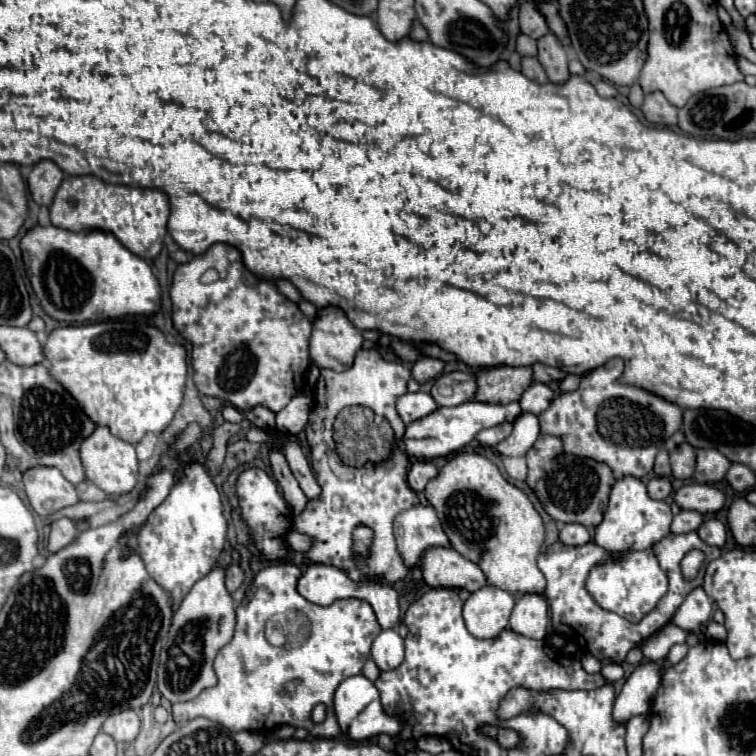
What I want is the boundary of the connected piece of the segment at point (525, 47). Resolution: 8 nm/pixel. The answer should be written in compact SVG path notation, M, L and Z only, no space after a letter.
M519 33L517 51L519 51L519 55L537 55L537 41Z

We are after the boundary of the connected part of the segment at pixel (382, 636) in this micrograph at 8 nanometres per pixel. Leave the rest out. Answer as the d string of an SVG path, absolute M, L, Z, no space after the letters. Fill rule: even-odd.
M383 629L371 645L371 657L381 671L399 667L403 661L403 639L399 633L395 629Z

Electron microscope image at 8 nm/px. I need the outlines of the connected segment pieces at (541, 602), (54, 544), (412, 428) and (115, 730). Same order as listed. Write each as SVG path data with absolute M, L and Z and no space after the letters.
M523 595L515 601L515 609L511 611L509 625L515 633L531 637L531 639L545 639L549 623L549 609L543 595Z
M63 517L63 519L55 521L55 523L51 525L47 549L49 549L51 553L57 553L59 549L63 549L65 545L69 545L69 543L75 539L75 533L77 533L77 529L75 529L75 523L73 523L71 519Z
M467 401L457 407L437 407L435 413L429 413L427 417L413 421L407 425L403 443L405 451L409 457L417 459L435 459L435 457L445 457L455 451L461 451L467 443L475 439L475 435L481 429L495 427L503 421L515 421L515 417L521 413L519 403L509 403L509 405L491 405L491 403L481 403L481 401Z
M133 709L115 713L107 717L107 721L103 723L103 731L109 733L115 741L133 741L139 733L139 727L141 727L139 715Z

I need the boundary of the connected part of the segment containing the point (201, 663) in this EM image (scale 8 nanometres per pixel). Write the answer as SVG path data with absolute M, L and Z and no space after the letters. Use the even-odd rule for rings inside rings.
M215 565L203 579L193 585L193 589L173 615L157 671L159 691L171 703L195 699L203 689L217 683L213 671L215 655L223 645L227 645L227 641L231 641L235 631L235 601L225 587L225 573L225 567ZM169 661L173 661L177 667L169 667Z

